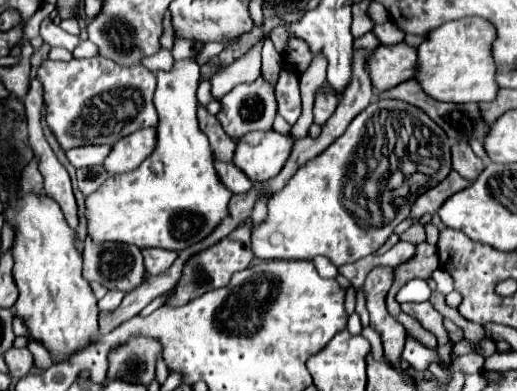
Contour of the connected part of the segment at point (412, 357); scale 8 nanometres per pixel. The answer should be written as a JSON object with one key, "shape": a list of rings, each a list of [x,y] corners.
{"shape":[[[407,337],[405,349],[403,349],[403,359],[407,359],[415,371],[425,371],[429,363],[437,361],[437,351],[423,347],[423,345],[421,345],[417,339],[413,339],[413,337]]]}

